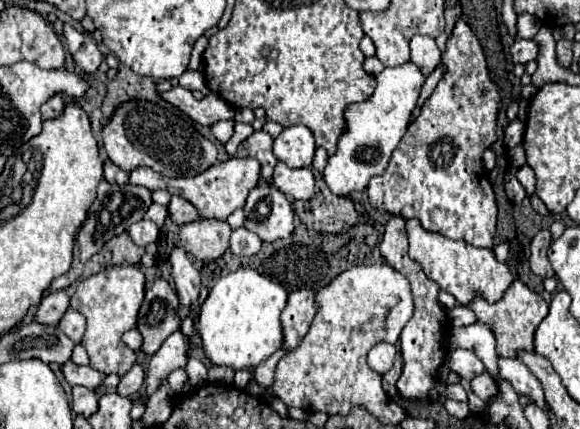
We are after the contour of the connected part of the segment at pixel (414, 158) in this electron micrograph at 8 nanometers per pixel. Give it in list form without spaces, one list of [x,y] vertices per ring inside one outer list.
[[[463,17],[457,19],[453,33],[447,39],[441,63],[445,65],[445,73],[433,89],[431,97],[421,105],[421,113],[409,125],[405,137],[401,139],[401,145],[397,147],[397,153],[393,153],[389,169],[369,181],[369,203],[371,207],[387,211],[391,215],[399,215],[405,219],[415,217],[425,225],[425,229],[441,233],[447,239],[463,239],[475,247],[491,249],[497,221],[497,205],[481,157],[483,151],[497,139],[495,127],[501,99],[497,85],[489,77],[479,39],[463,21]]]

